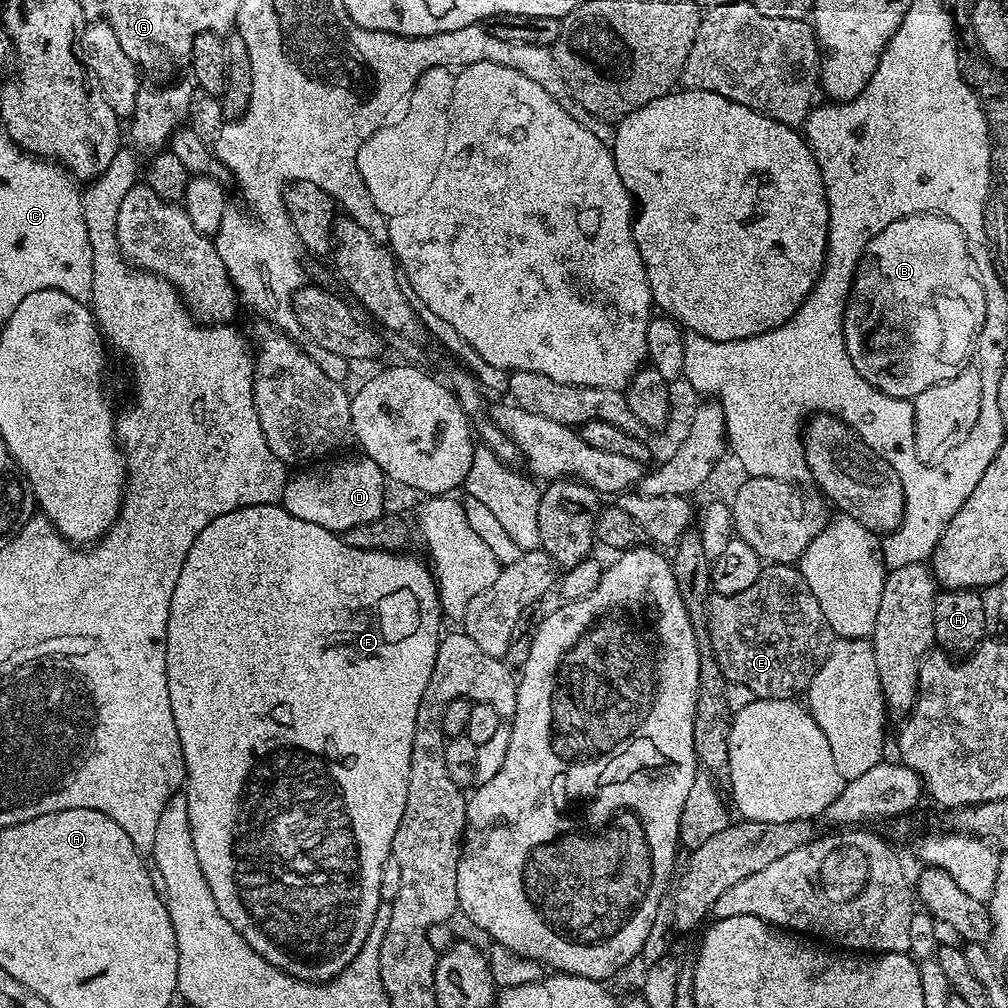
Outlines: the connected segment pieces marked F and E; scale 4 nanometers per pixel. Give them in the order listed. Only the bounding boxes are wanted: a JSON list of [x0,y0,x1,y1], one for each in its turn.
[[166,504,442,984],[707,564,834,700]]

